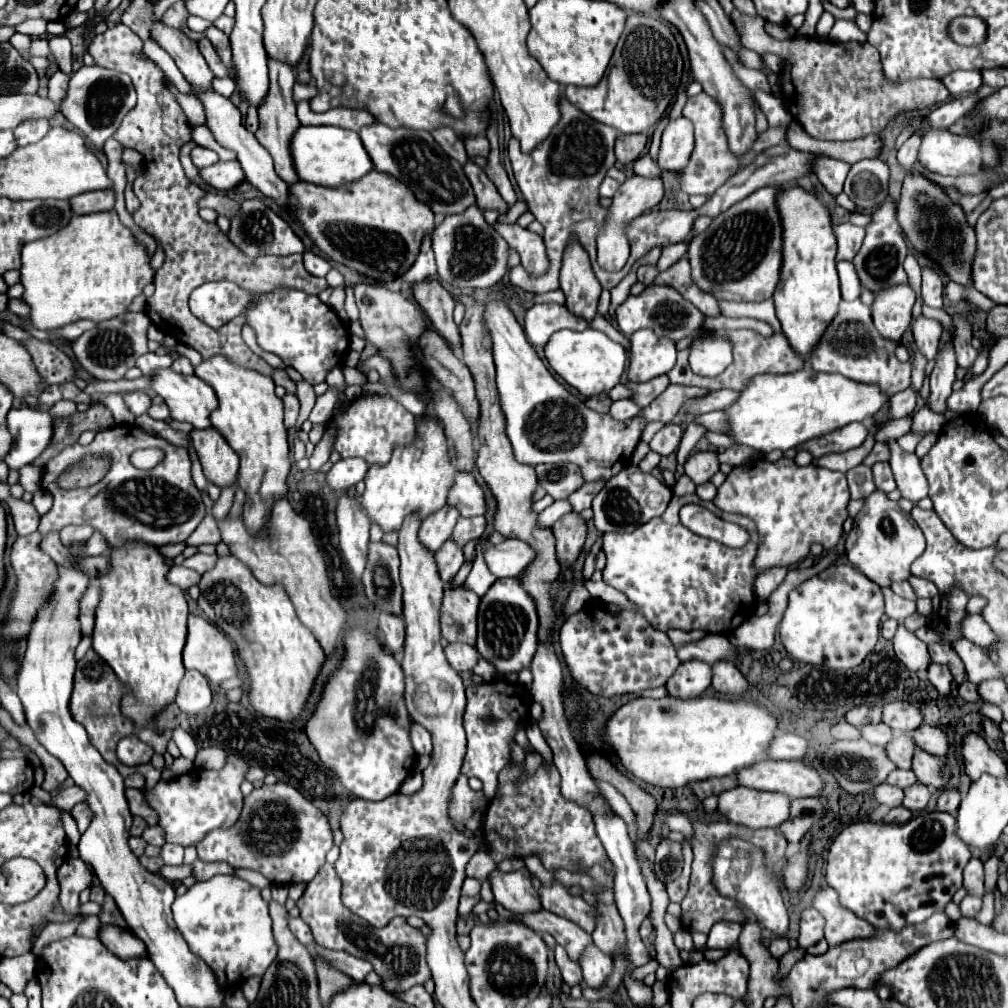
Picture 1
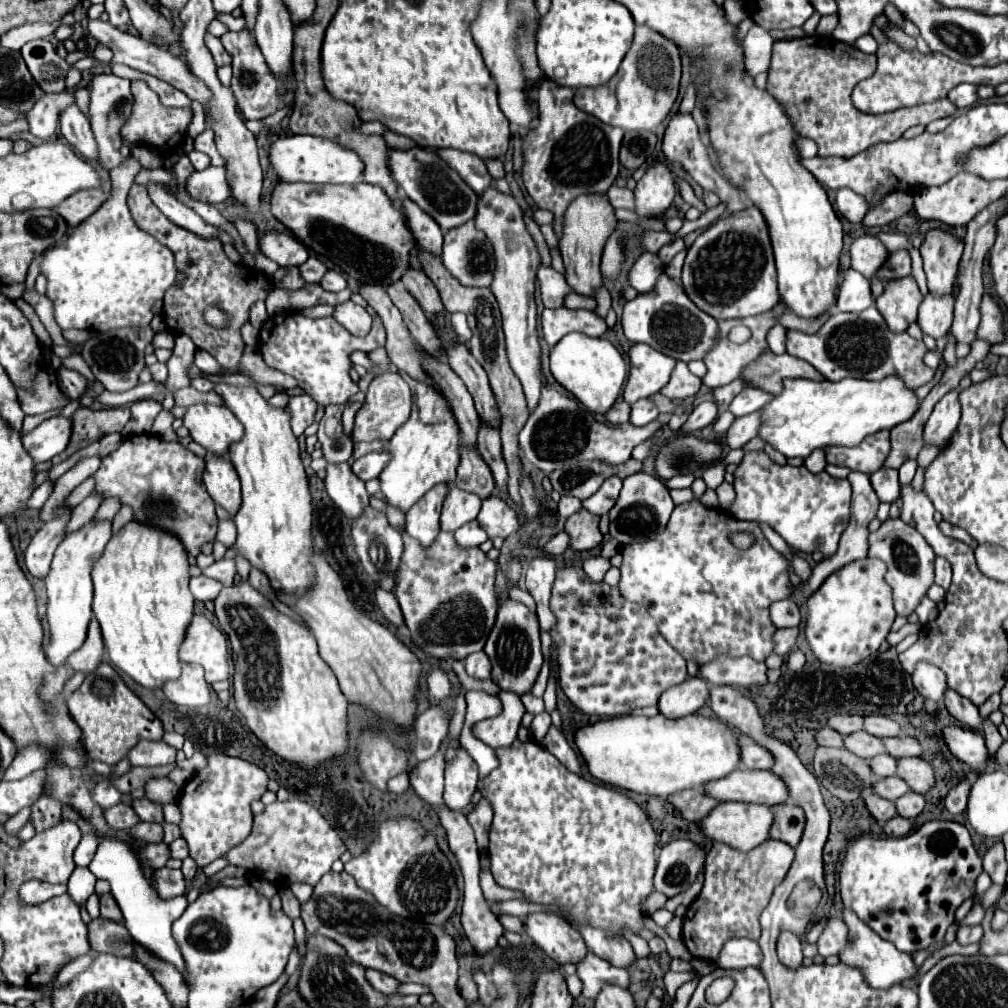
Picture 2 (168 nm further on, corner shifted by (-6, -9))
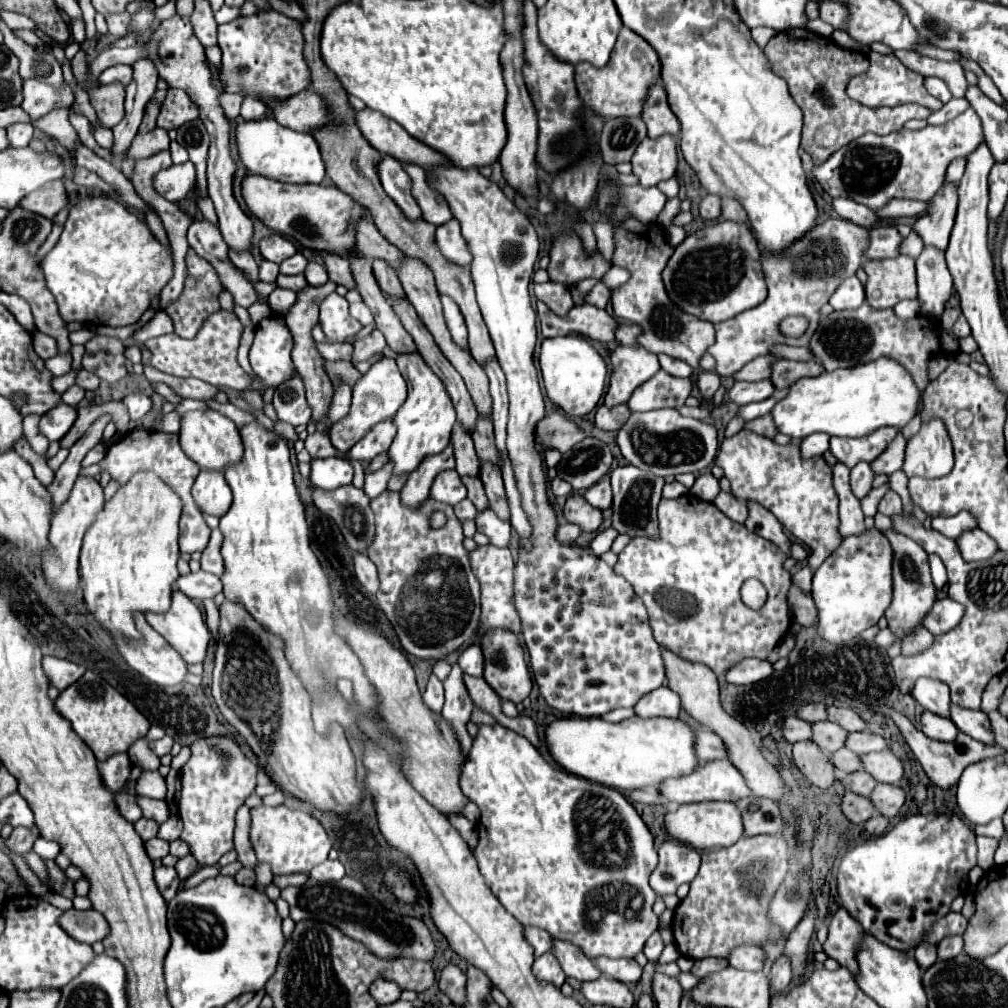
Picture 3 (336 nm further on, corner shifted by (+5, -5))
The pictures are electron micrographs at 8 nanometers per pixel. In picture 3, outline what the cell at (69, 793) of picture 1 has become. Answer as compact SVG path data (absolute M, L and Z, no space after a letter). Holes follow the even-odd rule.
M115 754L103 762L99 762L99 772L103 776L105 786L111 792L119 792L131 774L131 758L129 754Z

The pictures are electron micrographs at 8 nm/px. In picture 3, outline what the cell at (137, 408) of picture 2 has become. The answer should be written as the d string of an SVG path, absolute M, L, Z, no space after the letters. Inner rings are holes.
M129 394L129 396L125 396L125 406L129 408L131 420L139 420L149 412L151 398L145 394Z

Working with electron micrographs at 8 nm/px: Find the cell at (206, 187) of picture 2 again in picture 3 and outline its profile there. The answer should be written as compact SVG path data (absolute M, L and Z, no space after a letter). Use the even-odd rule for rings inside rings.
M191 162L177 164L177 166L173 164L171 168L157 172L153 178L155 190L171 202L185 200L189 190L195 186L195 182L197 182L197 172Z

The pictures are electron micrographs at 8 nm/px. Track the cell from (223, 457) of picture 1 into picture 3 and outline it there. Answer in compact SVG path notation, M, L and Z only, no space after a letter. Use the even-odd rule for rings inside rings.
M201 472L191 494L203 514L221 518L231 506L231 488L221 472Z

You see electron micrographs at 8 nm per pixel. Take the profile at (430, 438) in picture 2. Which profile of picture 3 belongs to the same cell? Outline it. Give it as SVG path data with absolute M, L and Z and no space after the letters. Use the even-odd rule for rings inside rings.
M419 352L399 354L395 360L407 382L407 400L393 418L397 424L397 436L389 448L389 460L395 464L393 474L403 474L403 472L413 472L421 464L423 456L437 454L449 444L451 430L455 424L455 408L445 390L445 384L423 362Z

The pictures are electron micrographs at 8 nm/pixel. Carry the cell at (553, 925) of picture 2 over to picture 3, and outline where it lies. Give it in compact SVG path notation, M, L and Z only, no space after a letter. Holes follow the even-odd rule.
M557 940L553 952L569 978L575 978L579 982L593 982L601 978L601 970L595 968L595 964L587 960L587 956L583 956L583 952L579 952L579 948L575 948L573 944L563 944Z

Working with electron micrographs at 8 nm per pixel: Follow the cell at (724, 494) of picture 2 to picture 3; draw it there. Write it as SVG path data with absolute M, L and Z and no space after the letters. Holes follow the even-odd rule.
M721 492L717 498L715 498L715 502L713 502L725 516L729 516L733 522L745 522L745 518L747 518L747 506L741 502L741 500L737 500L737 498L733 498L731 494L727 494L727 492Z

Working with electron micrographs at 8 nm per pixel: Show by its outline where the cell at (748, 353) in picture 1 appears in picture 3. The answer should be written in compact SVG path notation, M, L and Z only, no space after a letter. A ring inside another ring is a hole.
M777 360L773 364L771 382L775 388L789 388L803 376L819 376L823 372L823 364L817 364L817 360L809 362L793 362L793 360Z

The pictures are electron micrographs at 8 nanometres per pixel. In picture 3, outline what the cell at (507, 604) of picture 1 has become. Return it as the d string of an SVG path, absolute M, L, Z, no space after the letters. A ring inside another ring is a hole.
M499 628L495 632L489 632L483 638L483 654L485 654L485 674L483 678L487 680L487 684L491 684L491 688L495 688L495 692L503 698L503 700L511 700L515 704L523 702L529 692L531 692L531 676L525 664L525 652L519 646L517 636L511 636L511 632L499 632Z

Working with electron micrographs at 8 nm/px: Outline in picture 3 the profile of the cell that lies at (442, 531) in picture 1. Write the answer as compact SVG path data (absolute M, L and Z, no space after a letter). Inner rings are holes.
M445 470L439 472L439 476L435 478L433 486L431 486L431 496L439 502L451 504L455 506L457 502L461 502L467 496L467 490L461 482L461 476L457 474L457 470Z

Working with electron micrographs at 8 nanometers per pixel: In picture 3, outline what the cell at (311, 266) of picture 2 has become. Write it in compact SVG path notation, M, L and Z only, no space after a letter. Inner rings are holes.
M297 252L295 256L283 260L279 264L279 270L281 270L281 274L301 274L305 270L305 266L307 266L307 258L301 252Z

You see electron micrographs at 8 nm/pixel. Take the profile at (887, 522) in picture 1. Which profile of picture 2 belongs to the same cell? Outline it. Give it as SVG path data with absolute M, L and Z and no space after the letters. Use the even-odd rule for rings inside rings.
M888 518L876 534L870 534L868 538L868 558L878 558L888 566L886 582L892 588L894 596L894 608L900 616L908 616L918 606L918 600L926 596L926 590L934 584L934 550L932 546L908 524L904 524L900 518Z

